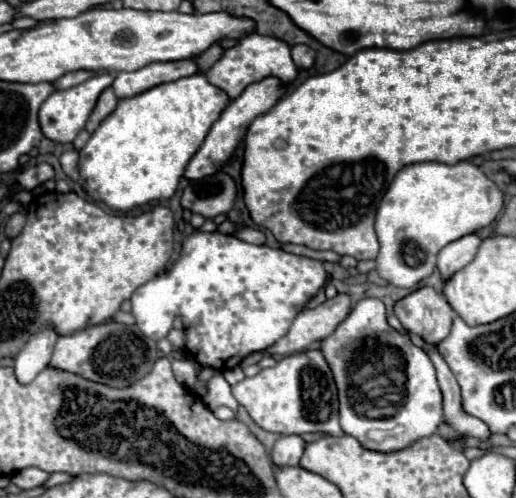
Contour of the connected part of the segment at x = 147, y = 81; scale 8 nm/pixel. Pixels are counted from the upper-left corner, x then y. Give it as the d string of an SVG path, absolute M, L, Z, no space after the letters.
M180 60L180 62L152 62L134 72L118 72L112 84L112 90L118 98L132 98L140 92L146 92L158 84L174 82L184 76L196 74L194 60Z

